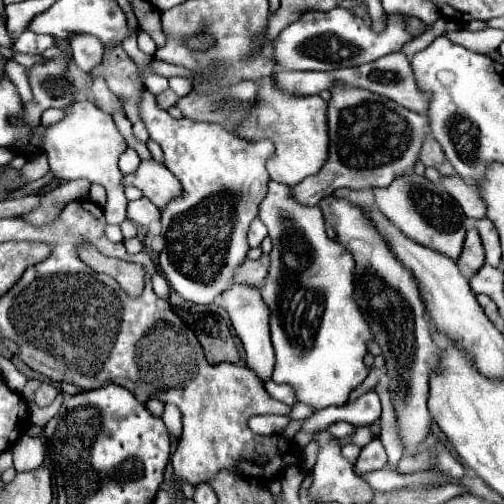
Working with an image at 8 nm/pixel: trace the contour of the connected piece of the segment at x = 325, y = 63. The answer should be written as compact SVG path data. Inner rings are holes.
M334 8L330 12L306 12L300 20L280 32L274 42L274 60L286 70L338 70L346 66L360 66L372 62L384 54L402 50L418 34L412 34L406 22L406 14L388 14L386 28L376 32L366 20L352 10Z

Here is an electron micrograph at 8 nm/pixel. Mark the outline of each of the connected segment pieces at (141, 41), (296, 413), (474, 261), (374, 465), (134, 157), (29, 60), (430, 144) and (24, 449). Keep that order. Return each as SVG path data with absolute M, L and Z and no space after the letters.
M144 30L138 32L138 48L140 48L144 54L150 54L150 56L156 52L156 44L154 44L154 40L152 40Z
M298 402L298 404L292 406L290 418L292 418L292 420L304 420L304 418L308 418L308 416L312 416L312 414L314 414L314 408L312 408L312 406Z
M474 226L468 228L466 232L466 242L464 242L464 250L460 254L460 264L466 266L468 272L476 272L482 264L484 264L484 246L480 240L480 234L476 232Z
M374 438L370 444L366 444L354 464L356 472L360 474L368 474L380 468L386 468L386 450L382 446L382 442L378 438Z
M126 148L124 154L120 154L118 168L122 174L130 174L132 170L136 170L136 162L138 162L138 154L132 148Z
M15 53L12 58L24 66L27 70L32 68L34 64L46 61L46 58L44 58L42 55L28 55L22 53Z
M428 136L428 138L424 140L424 146L422 146L420 162L422 162L424 166L428 166L428 168L438 168L444 160L446 160L446 158L444 158L444 152L442 152L440 144L438 144L432 136Z
M22 436L12 446L12 454L14 454L14 468L16 468L16 472L28 472L28 470L36 470L44 462L46 448L44 448L42 438Z

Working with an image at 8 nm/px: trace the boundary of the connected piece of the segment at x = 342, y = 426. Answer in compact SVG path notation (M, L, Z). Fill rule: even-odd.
M334 422L334 424L330 424L330 426L326 428L326 432L332 434L334 438L344 438L344 436L348 436L352 430L356 430L356 426L352 426L352 424L348 424L348 422Z

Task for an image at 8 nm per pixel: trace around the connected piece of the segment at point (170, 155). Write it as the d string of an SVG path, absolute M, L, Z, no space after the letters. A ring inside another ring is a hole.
M146 90L140 102L140 116L164 152L164 164L182 184L182 194L162 210L164 248L158 266L170 286L194 304L212 304L234 284L236 268L250 250L246 232L256 214L264 186L268 184L266 160L272 156L272 142L244 142L218 124L190 118L176 120L162 110Z

